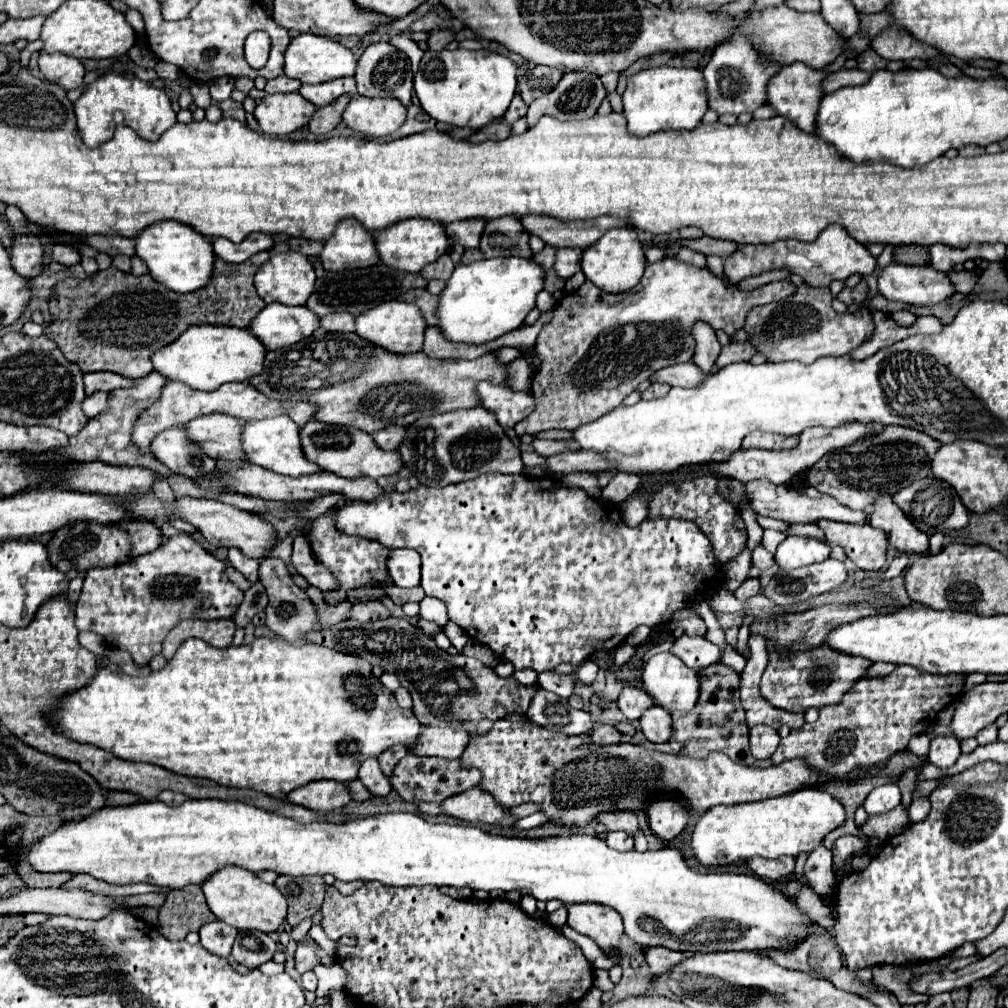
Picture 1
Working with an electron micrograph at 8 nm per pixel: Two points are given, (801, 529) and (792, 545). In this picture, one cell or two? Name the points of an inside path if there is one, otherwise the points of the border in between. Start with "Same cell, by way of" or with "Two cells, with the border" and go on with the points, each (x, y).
Two cells, with the border (787, 535), (806, 536), (809, 538), (816, 538), (817, 540), (821, 540), (821, 542), (827, 543)

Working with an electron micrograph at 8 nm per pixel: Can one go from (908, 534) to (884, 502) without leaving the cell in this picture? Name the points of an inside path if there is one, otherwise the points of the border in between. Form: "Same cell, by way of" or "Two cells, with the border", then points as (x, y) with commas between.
Same cell, by way of (892, 520)

